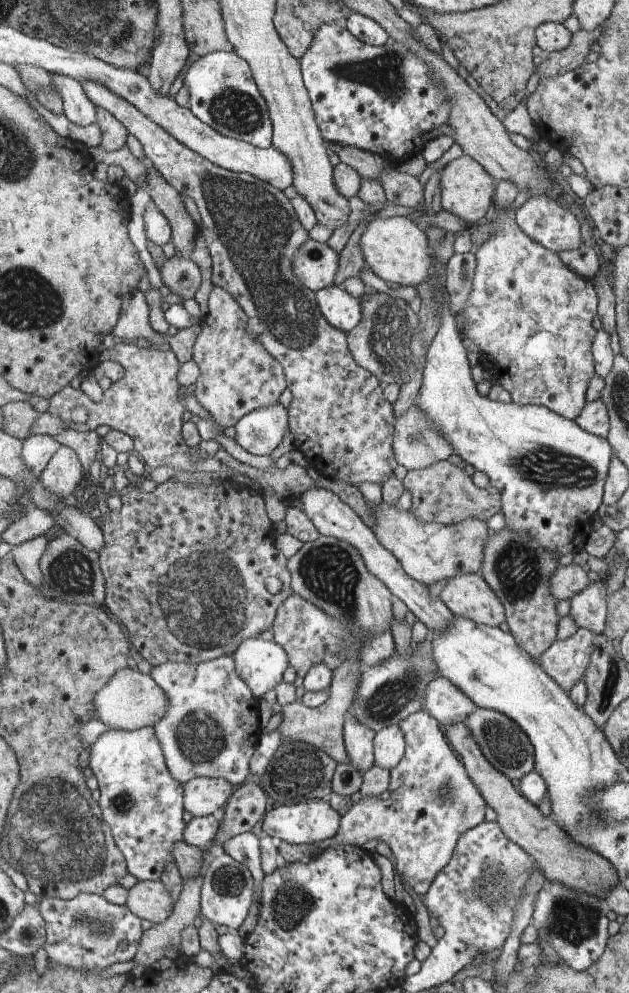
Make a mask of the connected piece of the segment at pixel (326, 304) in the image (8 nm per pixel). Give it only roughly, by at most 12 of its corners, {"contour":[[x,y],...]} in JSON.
{"contour":[[332,284],[316,292],[333,327],[346,333],[362,318],[361,301]]}

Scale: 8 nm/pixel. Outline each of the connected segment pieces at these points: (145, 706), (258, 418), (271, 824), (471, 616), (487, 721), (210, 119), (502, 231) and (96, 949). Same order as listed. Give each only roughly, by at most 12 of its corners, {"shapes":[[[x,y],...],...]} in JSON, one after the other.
{"shapes":[[[133,665],[96,694],[97,718],[131,731],[170,710],[165,691]],[[281,403],[254,409],[235,426],[238,444],[269,455],[288,430]],[[328,800],[275,806],[262,830],[275,841],[313,845],[338,832]],[[452,577],[439,598],[456,617],[489,627],[504,603],[485,578]],[[478,707],[466,720],[509,779],[535,770],[535,750],[509,716]],[[205,54],[189,109],[225,137],[272,146],[269,107],[246,59]],[[508,209],[465,334],[520,406],[575,421],[596,290]],[[99,894],[40,899],[49,969],[134,958],[142,920]]]}

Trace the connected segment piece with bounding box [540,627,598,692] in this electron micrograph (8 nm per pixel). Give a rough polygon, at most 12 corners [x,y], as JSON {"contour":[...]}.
{"contour":[[579,627],[540,657],[566,692],[590,664],[594,631]]}

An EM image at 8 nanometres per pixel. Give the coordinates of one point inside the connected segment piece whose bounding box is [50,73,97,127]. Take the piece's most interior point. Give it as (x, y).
(77, 107)

